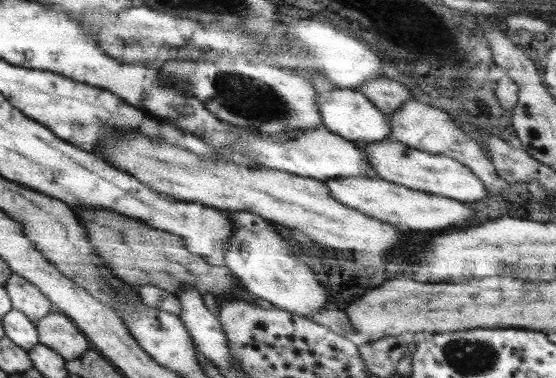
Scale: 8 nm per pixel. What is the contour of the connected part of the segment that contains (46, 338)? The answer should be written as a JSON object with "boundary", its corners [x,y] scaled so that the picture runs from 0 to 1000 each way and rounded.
{"boundary":[[[115,828],[85,831],[63,852],[70,910],[92,918],[121,955],[147,944],[158,926],[158,899],[140,878],[129,847]]]}

